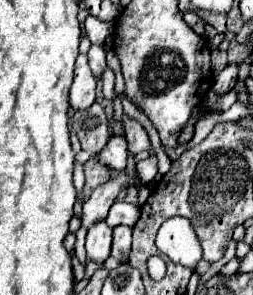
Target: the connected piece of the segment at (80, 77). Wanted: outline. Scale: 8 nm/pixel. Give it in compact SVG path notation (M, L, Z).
M86 54L76 58L74 84L70 88L70 106L72 108L88 108L96 98L96 78L90 72Z

